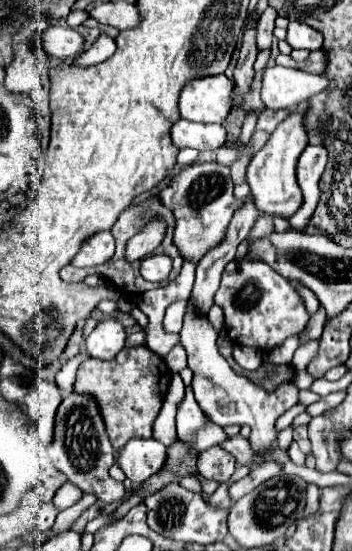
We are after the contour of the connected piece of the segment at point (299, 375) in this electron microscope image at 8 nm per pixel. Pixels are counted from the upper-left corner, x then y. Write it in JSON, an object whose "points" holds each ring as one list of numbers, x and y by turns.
{"points":[[296,370,293,383,299,390,306,390,309,389,316,380,317,379,309,375,306,370]]}

